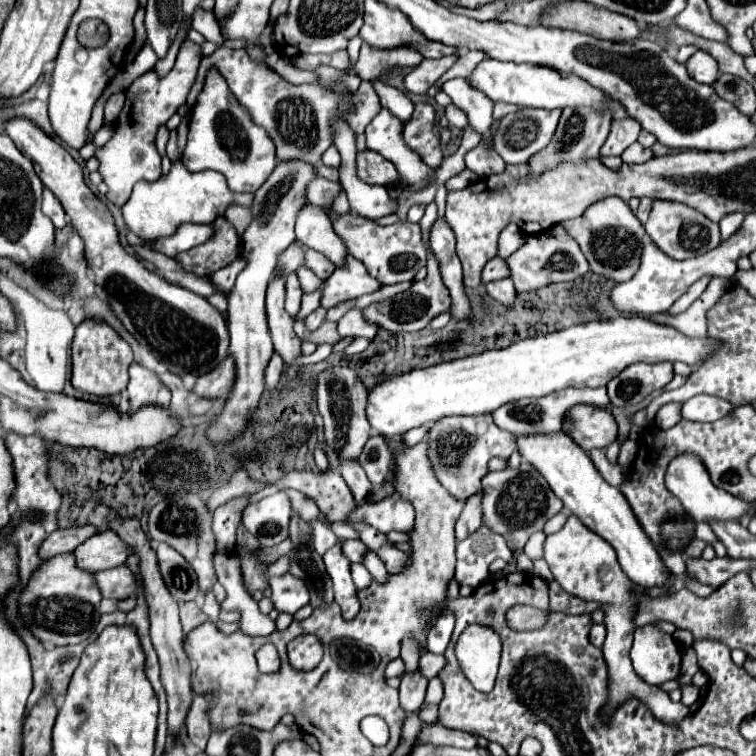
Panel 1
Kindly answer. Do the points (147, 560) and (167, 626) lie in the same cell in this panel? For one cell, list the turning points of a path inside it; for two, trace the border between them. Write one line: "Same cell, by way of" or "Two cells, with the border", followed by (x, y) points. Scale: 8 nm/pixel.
Same cell, by way of (169, 617)

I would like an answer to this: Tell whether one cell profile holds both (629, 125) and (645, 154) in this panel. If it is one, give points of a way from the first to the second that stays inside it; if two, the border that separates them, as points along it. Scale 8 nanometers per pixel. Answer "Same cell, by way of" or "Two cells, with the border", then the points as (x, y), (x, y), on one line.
Two cells, with the border (621, 156), (623, 154), (623, 151), (625, 151), (625, 149), (627, 149), (629, 145), (638, 142)

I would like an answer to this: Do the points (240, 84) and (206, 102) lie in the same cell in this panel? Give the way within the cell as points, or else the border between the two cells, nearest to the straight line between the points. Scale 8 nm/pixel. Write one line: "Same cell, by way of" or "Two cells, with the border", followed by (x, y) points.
Two cells, with the border (191, 109), (195, 106), (197, 97), (199, 97), (203, 90), (207, 73), (211, 69), (216, 69), (225, 78), (237, 101), (247, 112)

